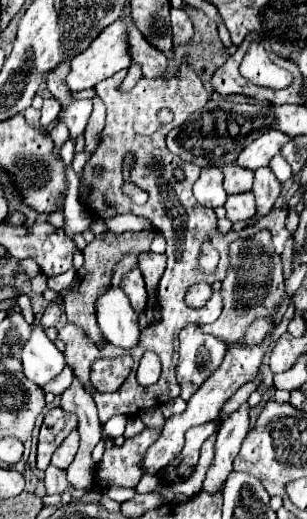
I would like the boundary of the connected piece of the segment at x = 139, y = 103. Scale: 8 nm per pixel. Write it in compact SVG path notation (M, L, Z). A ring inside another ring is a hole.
M182 65L180 75L174 75L174 77L162 79L162 81L142 77L130 91L120 91L120 83L124 81L126 73L128 71L122 69L114 77L110 77L110 79L106 79L106 81L96 85L96 93L98 93L98 97L106 105L106 125L104 125L104 129L100 133L98 147L92 151L92 155L88 157L88 161L84 165L84 171L82 171L82 181L86 185L86 193L88 193L86 205L88 205L88 211L92 209L102 219L106 219L108 213L116 213L116 215L132 213L132 215L148 217L154 223L156 231L160 231L166 237L166 243L168 243L168 247L166 247L168 267L166 267L166 271L164 271L164 275L160 279L160 285L158 285L158 305L160 305L162 317L160 317L160 321L156 325L148 325L148 329L142 331L138 347L134 347L130 351L124 351L124 349L118 349L118 347L106 343L106 347L100 351L100 349L94 347L92 341L88 341L88 337L84 337L80 327L76 327L72 323L66 323L60 329L60 339L66 343L64 352L66 365L74 369L74 373L82 381L84 389L94 397L102 423L106 423L112 415L136 415L136 413L140 413L144 409L164 405L166 401L170 401L170 399L180 395L180 385L178 385L175 369L179 359L178 333L188 323L202 325L202 323L214 321L216 317L220 316L218 313L221 314L223 309L223 300L219 292L214 293L206 305L197 310L184 303L184 295L186 295L188 287L198 283L198 281L214 283L214 281L224 280L226 269L228 269L228 243L234 239L234 233L222 235L216 229L218 219L216 219L214 211L206 209L204 205L200 205L194 199L194 195L192 195L192 185L194 185L194 181L200 175L200 167L196 167L192 163L184 163L180 157L172 155L166 149L166 135L170 133L170 129L182 125L182 121L186 121L186 117L190 117L194 111L198 111L198 109L202 109L206 105L208 93L206 93L202 81L198 79L198 75L188 65L186 67ZM160 107L172 109L172 113L174 113L174 121L172 123L164 125L164 123L158 121L156 111ZM126 153L134 153L136 155L134 167L130 169L132 181L138 187L142 187L144 191L148 191L148 195L150 195L150 199L144 205L134 205L120 191L120 187L122 187L122 179L120 177L122 177L122 171L124 171ZM94 167L102 167L102 175L100 177L94 175ZM174 169L182 169L184 171L184 179L182 181L178 181L174 177ZM206 237L210 239L211 245L220 253L218 269L212 275L204 275L204 273L200 273L196 269L198 253L200 253L198 249L200 249L200 245L202 245L202 241ZM144 351L154 351L160 357L160 361L162 361L162 375L160 375L158 383L152 385L152 387L142 387L142 385L136 383L136 367L138 367L140 357L142 357ZM122 355L130 355L134 359L134 369L130 371L130 377L126 377L126 381L122 383L122 389L118 389L114 393L98 393L98 389L94 389L90 385L90 365L96 359L116 358Z

